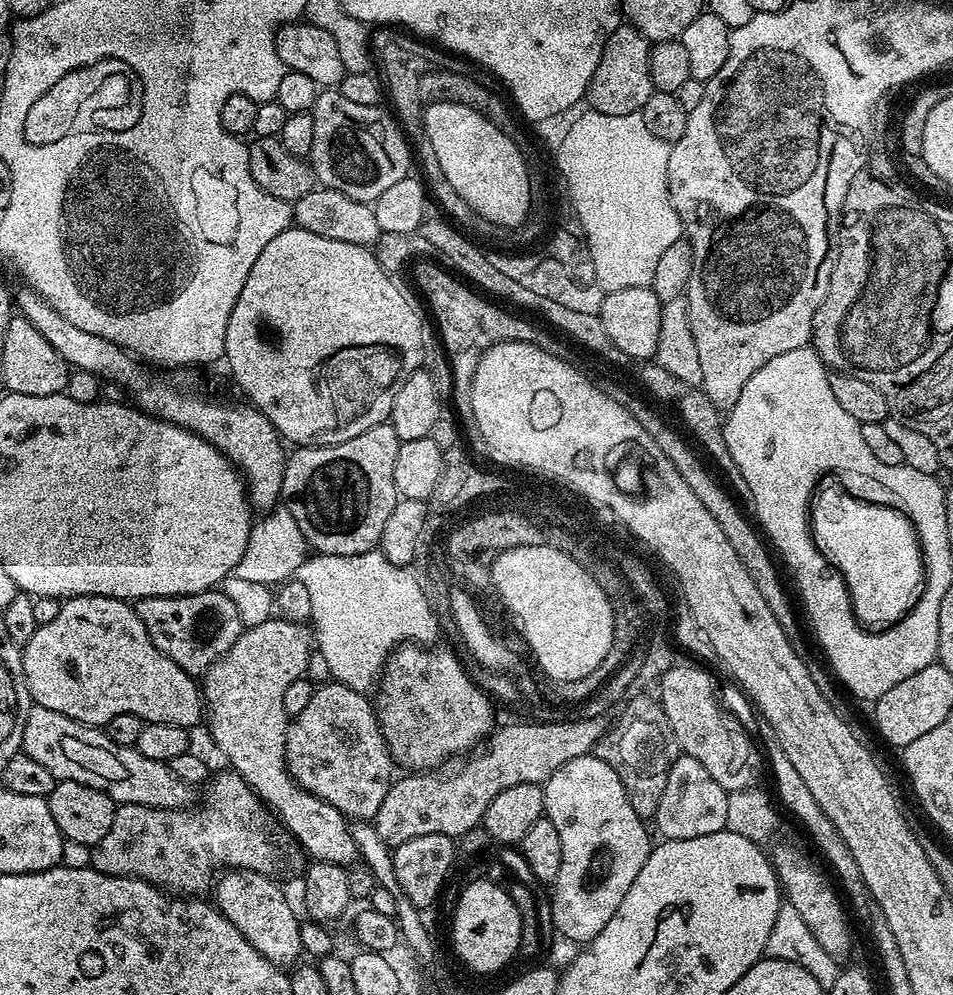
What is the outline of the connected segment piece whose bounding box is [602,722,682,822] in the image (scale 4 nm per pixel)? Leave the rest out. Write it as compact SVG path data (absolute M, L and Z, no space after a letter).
M658 722L631 724L619 729L615 736L616 740L609 739L603 745L603 748L605 747L604 752L602 751L603 759L607 760L608 765L618 774L628 795L630 806L634 806L634 814L638 814L645 822L651 821L662 802L662 794L666 794L670 770L682 755L680 743L676 741L676 735L671 730Z

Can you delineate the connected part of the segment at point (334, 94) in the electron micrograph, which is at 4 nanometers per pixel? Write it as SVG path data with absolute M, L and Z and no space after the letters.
M324 90L317 95L310 113L314 122L310 163L323 187L338 190L355 200L375 202L390 190L390 186L394 186L394 182L409 175L411 168L408 167L412 160L414 164L409 141L399 123L382 109L362 102L350 102L338 90Z

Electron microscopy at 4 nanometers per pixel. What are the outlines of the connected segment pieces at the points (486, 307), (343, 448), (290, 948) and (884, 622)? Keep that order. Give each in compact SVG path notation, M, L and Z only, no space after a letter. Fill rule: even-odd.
M424 258L415 265L417 266L416 284L432 307L432 316L436 319L440 340L448 351L448 364L452 367L452 400L456 403L455 415L461 421L468 422L472 420L472 379L474 370L478 370L480 355L491 344L496 344L500 340L535 341L538 335L522 317L515 316L520 314L499 308L504 306L493 302L475 287L469 286L459 275L449 271L443 263L440 265L435 262L435 259Z
M385 422L341 444L297 447L293 451L296 453L287 457L282 478L282 500L317 553L360 555L379 545L398 499L394 486L394 458L398 458L401 443L391 423Z
M228 870L215 881L215 907L271 962L288 970L305 955L304 939L300 933L301 917L296 917L288 896L275 883L273 877L260 872ZM293 963L293 964L292 964ZM292 964L292 965L291 965Z
M832 474L821 479L810 505L810 527L817 551L824 553L840 569L848 584L850 607L861 625L872 630L883 630L899 622L914 607L922 591L922 553L916 530L907 516L895 507L883 508L880 504L867 504L851 496L837 477Z

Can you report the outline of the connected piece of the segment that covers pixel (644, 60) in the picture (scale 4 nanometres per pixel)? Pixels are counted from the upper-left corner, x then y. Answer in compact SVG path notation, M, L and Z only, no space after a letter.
M621 26L610 34L606 46L602 50L602 58L598 62L598 70L594 70L594 78L590 78L586 93L586 104L591 111L602 114L637 114L653 94L650 78L650 62L648 50L650 42L637 28Z

